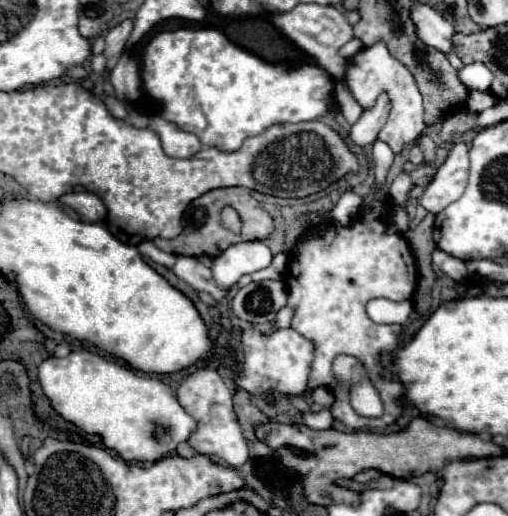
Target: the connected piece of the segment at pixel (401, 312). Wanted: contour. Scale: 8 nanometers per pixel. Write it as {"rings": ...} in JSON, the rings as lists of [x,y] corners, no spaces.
{"rings":[[[372,299],[366,309],[374,323],[404,323],[412,313],[412,301],[394,303],[388,299]]]}

